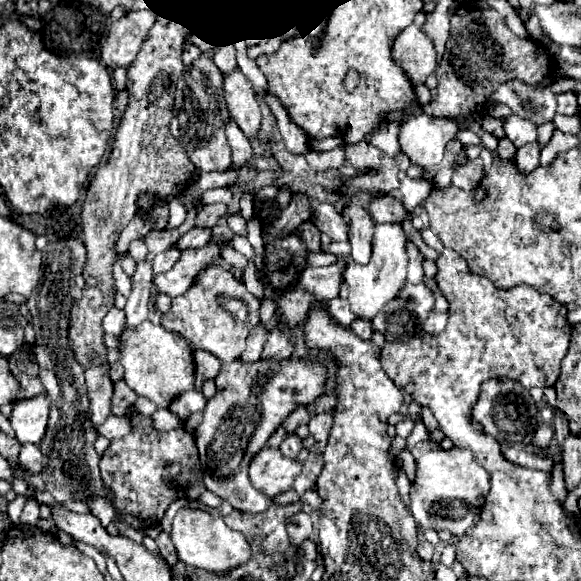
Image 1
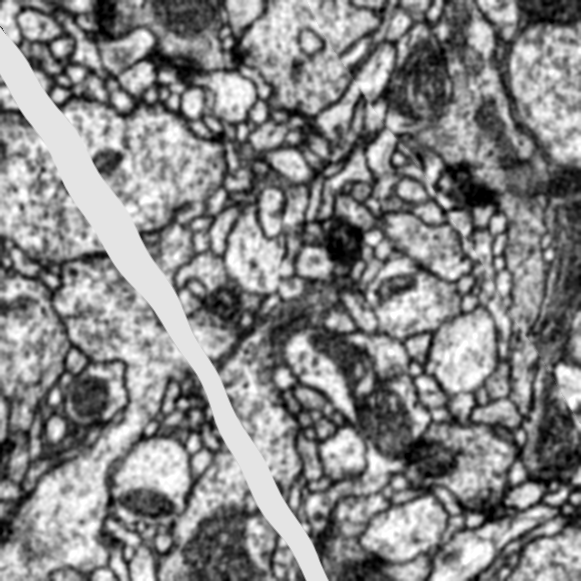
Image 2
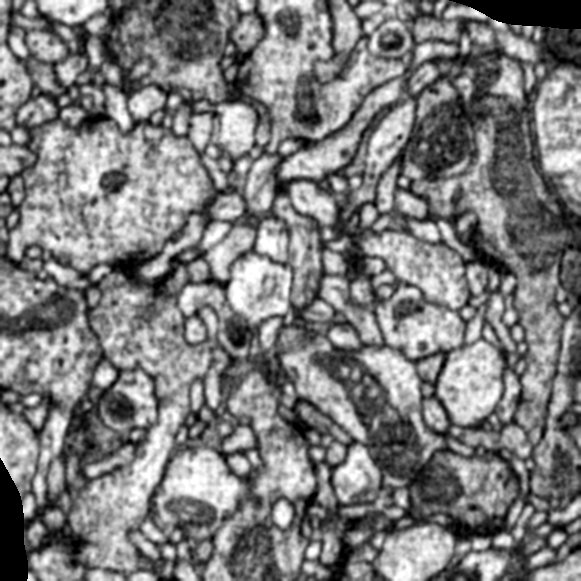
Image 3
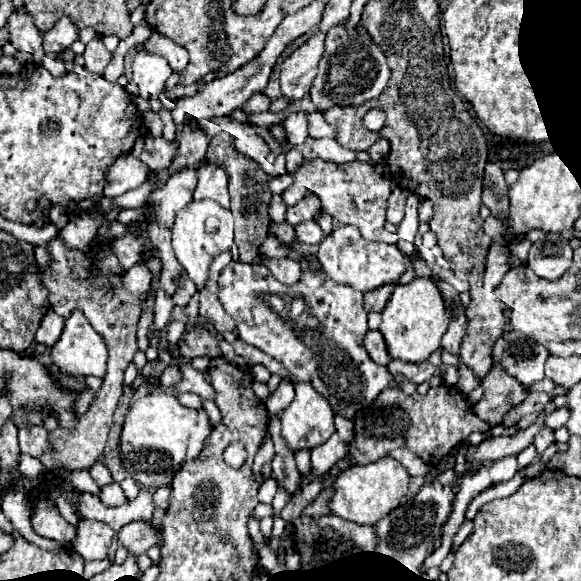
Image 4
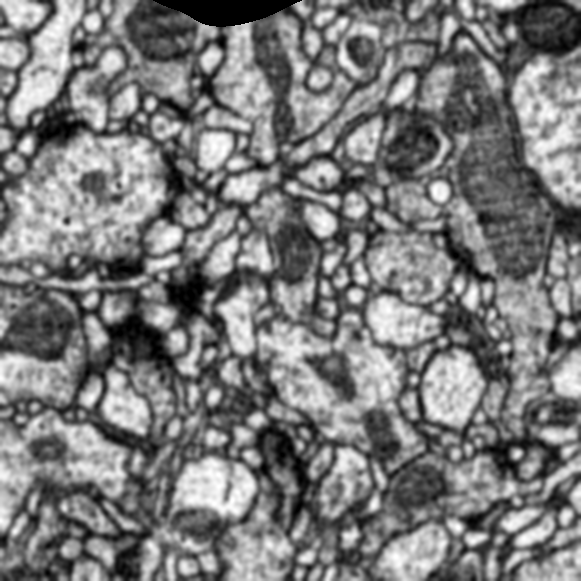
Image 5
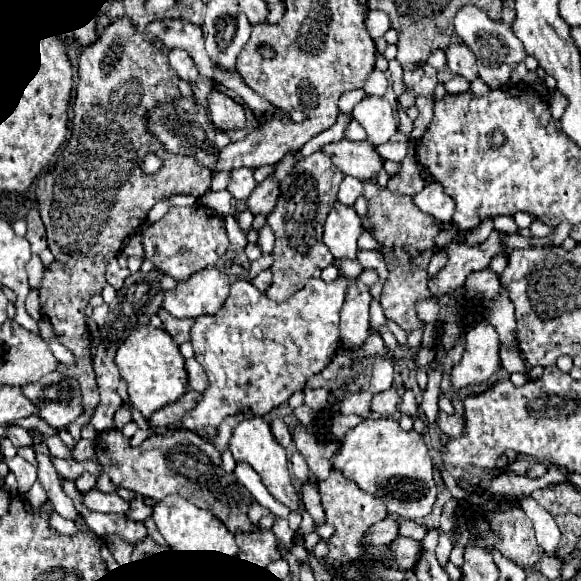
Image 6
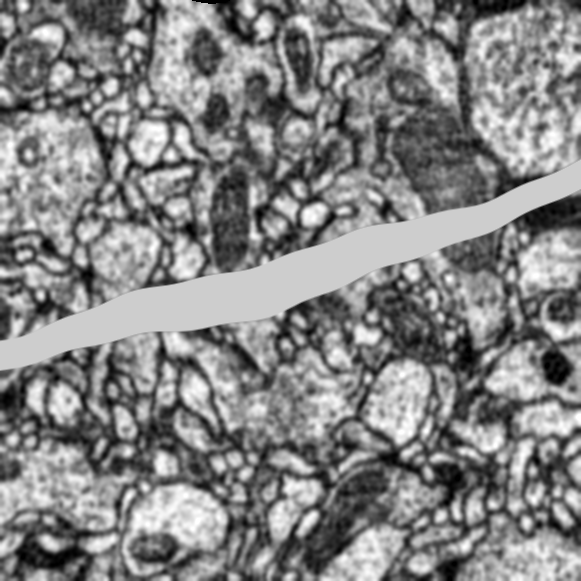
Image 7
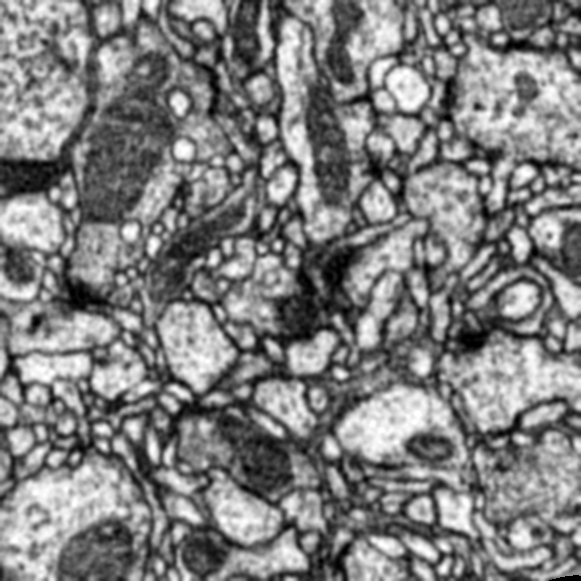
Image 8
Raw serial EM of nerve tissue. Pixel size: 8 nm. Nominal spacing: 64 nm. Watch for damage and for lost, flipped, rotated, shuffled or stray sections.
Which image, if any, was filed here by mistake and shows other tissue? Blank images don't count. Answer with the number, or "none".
none

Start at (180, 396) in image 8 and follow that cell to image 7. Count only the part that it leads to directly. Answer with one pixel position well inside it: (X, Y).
(404, 457)

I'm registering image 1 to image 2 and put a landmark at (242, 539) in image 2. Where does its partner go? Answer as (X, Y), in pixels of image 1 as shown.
(351, 548)

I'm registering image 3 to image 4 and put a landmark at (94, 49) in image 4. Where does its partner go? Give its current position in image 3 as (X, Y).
(181, 112)

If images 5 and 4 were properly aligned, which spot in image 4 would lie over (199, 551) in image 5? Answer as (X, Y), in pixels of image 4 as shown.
(157, 490)

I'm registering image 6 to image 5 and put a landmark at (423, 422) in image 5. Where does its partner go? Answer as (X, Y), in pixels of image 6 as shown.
(177, 396)

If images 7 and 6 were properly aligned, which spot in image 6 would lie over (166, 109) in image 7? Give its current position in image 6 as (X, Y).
(358, 92)

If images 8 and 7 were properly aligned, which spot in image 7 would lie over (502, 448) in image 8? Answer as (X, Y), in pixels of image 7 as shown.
(87, 549)

